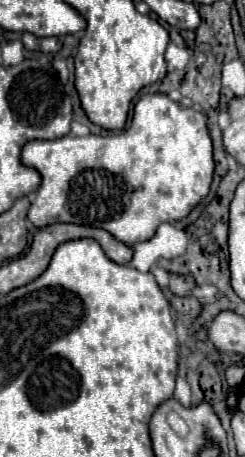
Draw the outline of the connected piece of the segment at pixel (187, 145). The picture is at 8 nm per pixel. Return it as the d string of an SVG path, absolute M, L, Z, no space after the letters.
M162 92L146 94L136 102L134 120L122 134L32 140L22 148L22 162L42 174L36 202L32 202L28 210L28 220L36 228L44 228L54 222L74 222L104 228L124 244L146 242L156 234L156 228L162 222L186 218L192 208L208 196L214 176L212 138L208 132L206 114L202 110L184 108Z

